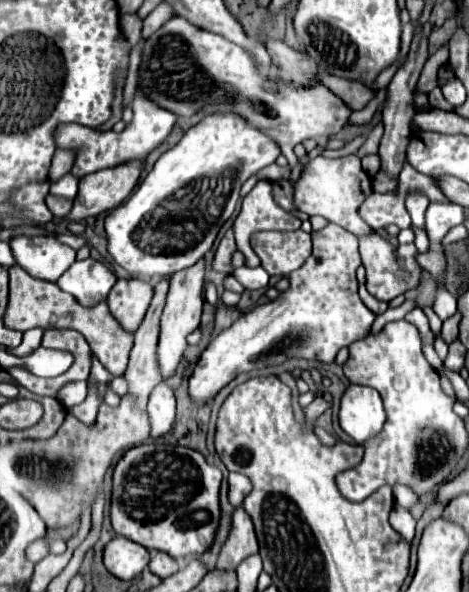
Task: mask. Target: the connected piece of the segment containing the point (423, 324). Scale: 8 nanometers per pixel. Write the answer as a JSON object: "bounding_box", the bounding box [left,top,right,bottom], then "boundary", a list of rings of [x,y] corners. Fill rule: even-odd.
{"bounding_box":[405,308,435,343],"boundary":[[[415,308],[412,311],[409,311],[409,313],[405,315],[405,320],[414,324],[418,328],[420,334],[424,334],[423,343],[434,343],[435,336],[430,329],[428,318],[422,309]]]}

